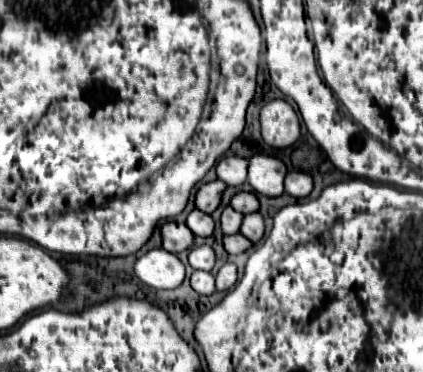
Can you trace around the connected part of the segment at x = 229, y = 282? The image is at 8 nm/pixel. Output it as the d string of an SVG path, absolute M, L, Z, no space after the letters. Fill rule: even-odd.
M224 264L216 274L216 290L224 292L224 290L230 290L234 284L236 284L236 266Z

